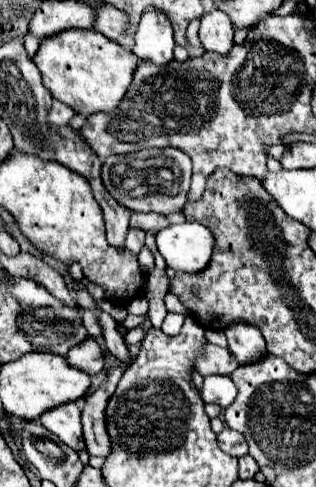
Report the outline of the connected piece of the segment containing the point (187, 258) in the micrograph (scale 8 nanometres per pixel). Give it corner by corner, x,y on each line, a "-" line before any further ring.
201,223
169,225
157,233
157,247
169,267
195,273
207,267
213,251
213,235

